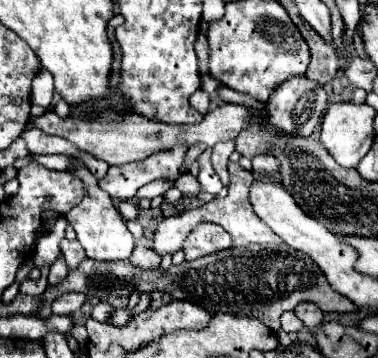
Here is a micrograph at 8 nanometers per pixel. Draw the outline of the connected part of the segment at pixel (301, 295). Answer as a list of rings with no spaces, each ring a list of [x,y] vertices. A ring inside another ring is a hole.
[[[262,246],[248,248],[228,248],[218,254],[202,256],[194,262],[182,262],[180,266],[170,266],[170,270],[154,268],[140,270],[130,264],[130,260],[120,262],[96,262],[86,258],[76,270],[44,292],[48,302],[54,302],[68,292],[84,292],[88,298],[106,300],[110,294],[130,296],[134,292],[164,292],[174,300],[192,300],[214,314],[234,314],[234,316],[256,316],[274,332],[280,330],[280,316],[286,310],[294,310],[302,302],[314,302],[324,312],[356,312],[358,308],[342,294],[338,294],[326,280],[324,272],[302,252],[292,248],[270,250]]]

